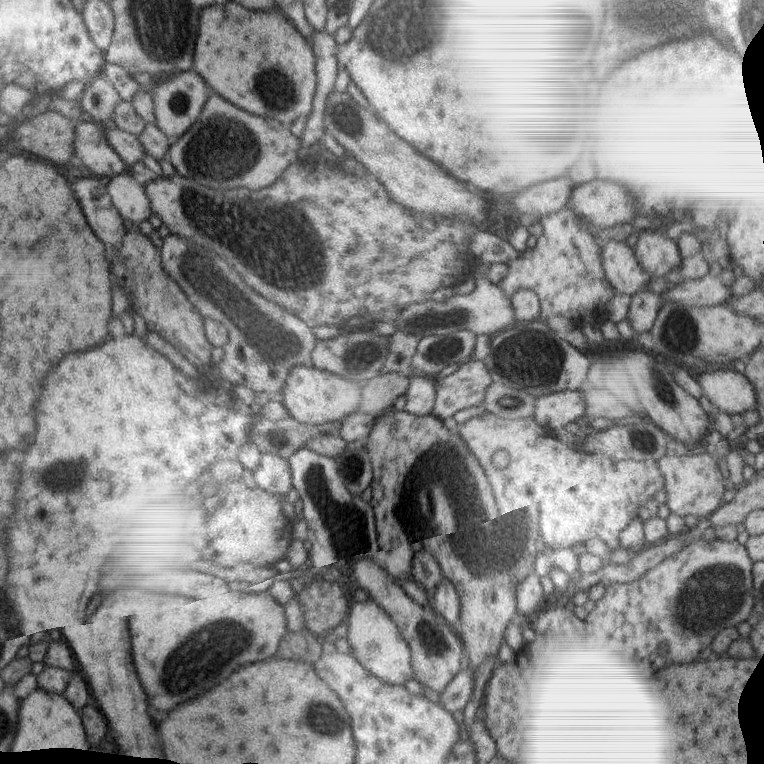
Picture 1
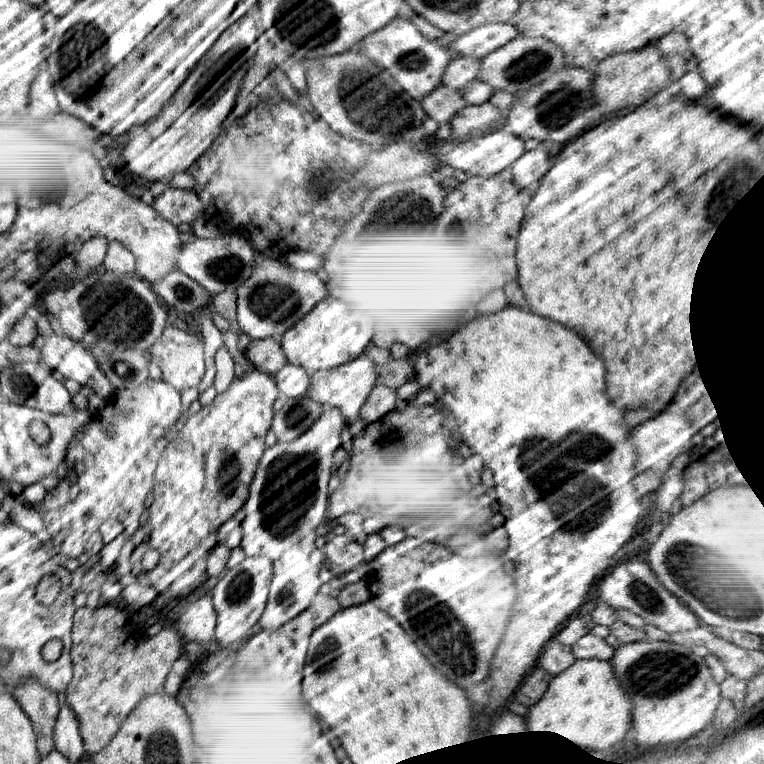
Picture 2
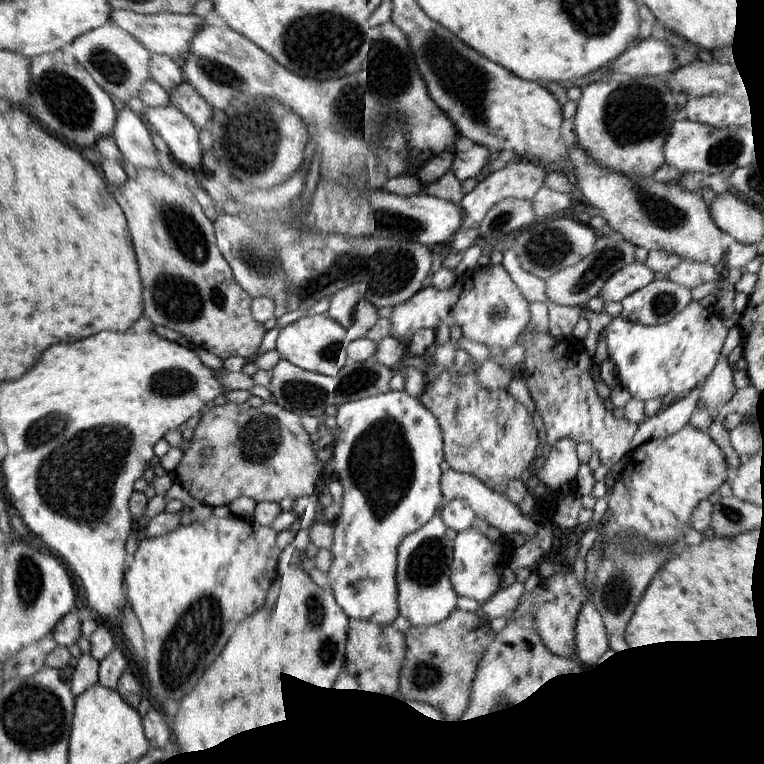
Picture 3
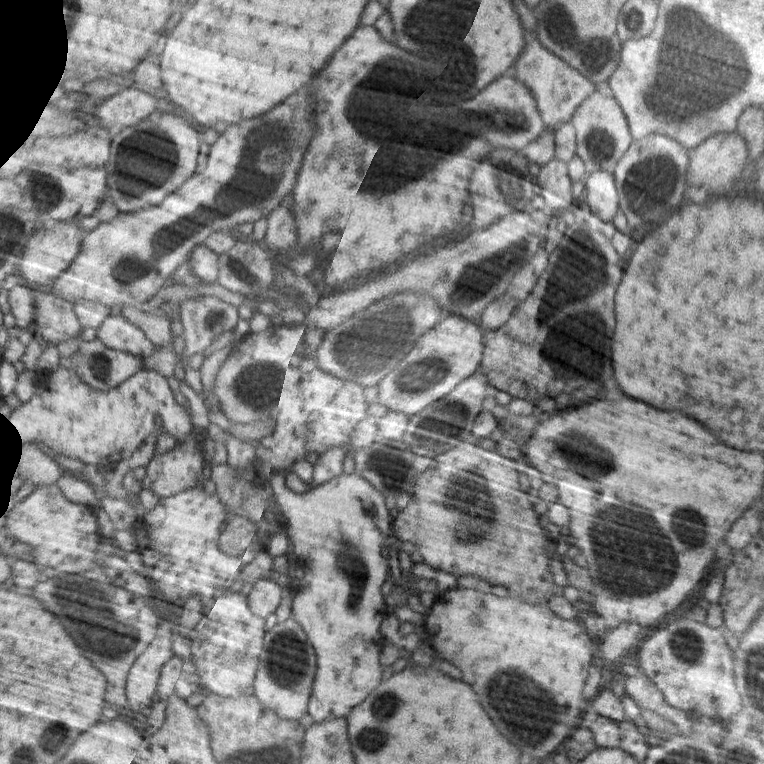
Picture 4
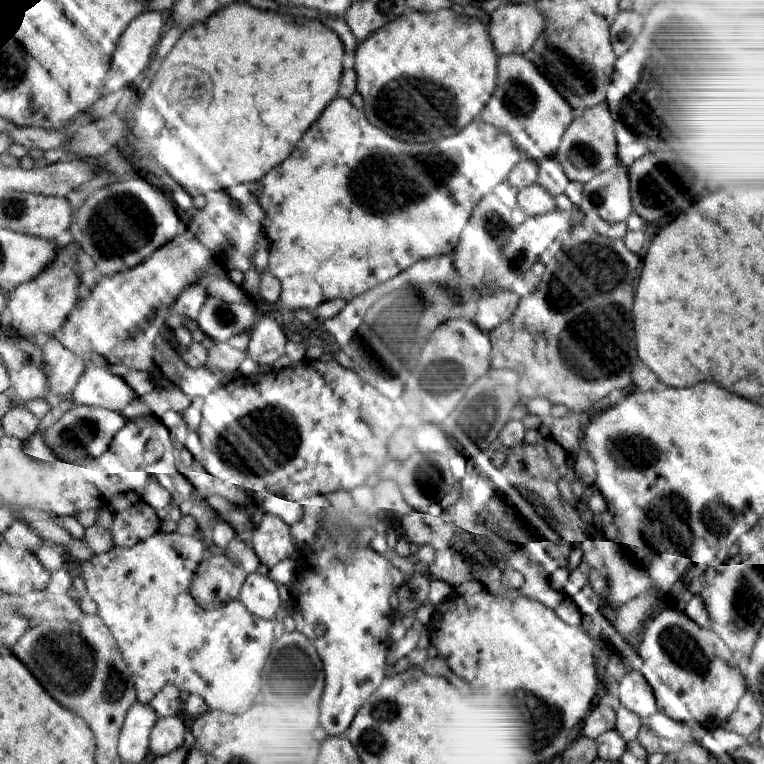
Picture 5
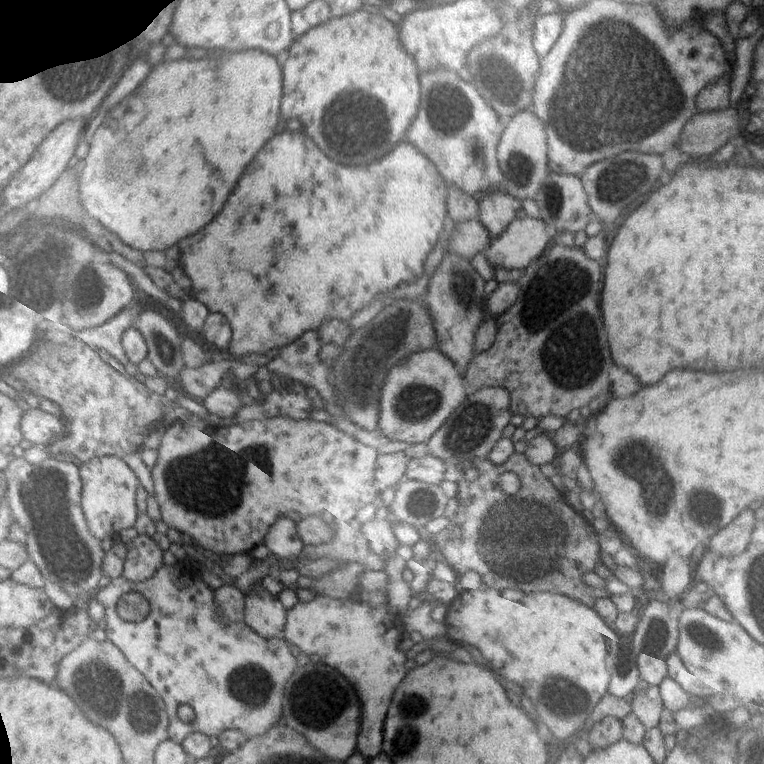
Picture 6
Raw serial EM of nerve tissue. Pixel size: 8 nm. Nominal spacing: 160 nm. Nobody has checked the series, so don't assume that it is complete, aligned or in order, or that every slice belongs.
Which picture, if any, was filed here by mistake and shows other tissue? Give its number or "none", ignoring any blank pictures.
none

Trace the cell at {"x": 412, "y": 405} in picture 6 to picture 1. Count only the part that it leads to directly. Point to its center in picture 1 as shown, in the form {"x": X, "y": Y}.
{"x": 314, "y": 398}

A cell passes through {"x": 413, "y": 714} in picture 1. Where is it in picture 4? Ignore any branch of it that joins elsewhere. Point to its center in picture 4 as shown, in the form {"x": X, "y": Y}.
{"x": 326, "y": 755}

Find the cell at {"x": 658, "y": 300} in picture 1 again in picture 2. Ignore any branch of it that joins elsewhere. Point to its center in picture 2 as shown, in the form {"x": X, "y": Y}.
{"x": 62, "y": 202}

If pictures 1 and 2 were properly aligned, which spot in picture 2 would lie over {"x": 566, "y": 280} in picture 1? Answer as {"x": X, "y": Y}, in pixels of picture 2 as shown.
{"x": 75, "y": 223}

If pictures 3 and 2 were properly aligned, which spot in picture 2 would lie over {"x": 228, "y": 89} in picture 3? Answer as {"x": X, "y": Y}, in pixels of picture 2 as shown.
{"x": 389, "y": 82}

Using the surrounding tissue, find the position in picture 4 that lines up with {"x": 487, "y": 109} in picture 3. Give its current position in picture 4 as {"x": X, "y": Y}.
{"x": 277, "y": 157}

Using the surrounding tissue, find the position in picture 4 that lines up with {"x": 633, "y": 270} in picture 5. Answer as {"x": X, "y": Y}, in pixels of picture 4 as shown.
{"x": 620, "y": 278}

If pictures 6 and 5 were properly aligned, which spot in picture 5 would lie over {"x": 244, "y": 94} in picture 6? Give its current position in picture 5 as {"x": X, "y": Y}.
{"x": 301, "y": 65}

